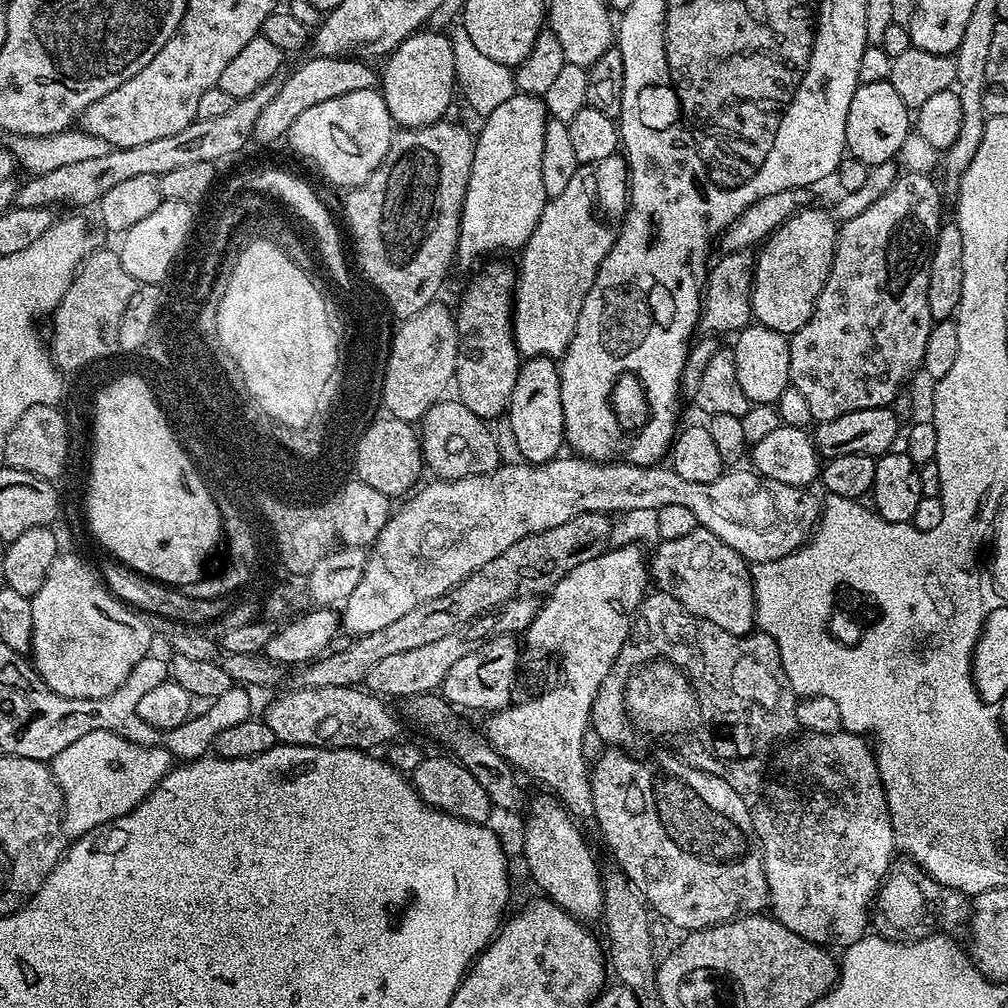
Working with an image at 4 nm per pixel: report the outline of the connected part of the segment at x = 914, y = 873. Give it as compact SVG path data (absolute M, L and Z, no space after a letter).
M911 858L893 863L876 893L875 915L880 915L879 931L889 940L918 940L940 930L952 930L960 920L961 893L946 888Z

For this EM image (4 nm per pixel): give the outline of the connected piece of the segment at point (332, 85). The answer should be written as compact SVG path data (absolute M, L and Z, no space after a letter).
M317 56L300 65L285 81L275 98L258 114L258 122L254 129L255 139L268 144L271 140L287 137L290 126L302 114L302 110L310 110L310 106L318 106L321 102L330 102L330 98L342 98L342 94L352 94L354 90L370 90L378 84L378 72L371 68L371 63L360 58L347 56Z

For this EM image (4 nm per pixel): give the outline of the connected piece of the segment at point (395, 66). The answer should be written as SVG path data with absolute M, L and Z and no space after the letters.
M421 30L407 36L394 51L389 52L383 61L382 95L390 110L393 121L401 129L421 128L427 124L438 124L445 119L448 107L452 104L452 92L457 91L454 72L454 46L451 39L440 30Z

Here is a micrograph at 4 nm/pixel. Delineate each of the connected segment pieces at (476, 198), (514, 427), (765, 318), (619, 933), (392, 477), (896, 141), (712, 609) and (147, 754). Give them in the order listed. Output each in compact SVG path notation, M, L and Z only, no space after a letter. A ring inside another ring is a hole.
M516 92L493 113L483 117L474 140L474 162L470 166L470 182L466 186L466 198L460 211L460 233L454 259L459 267L460 264L464 268L471 264L479 265L487 252L515 253L523 249L530 234L534 234L534 226L538 226L538 218L550 199L546 186L542 186L542 141L546 138L549 119L543 99L527 96L525 92Z
M534 356L521 363L518 382L514 382L514 394L510 394L507 420L508 428L512 431L512 440L520 451L521 461L545 464L548 460L555 460L561 455L566 444L562 418L562 390L560 369L553 357Z
M809 206L782 222L759 245L752 269L752 320L785 334L797 332L814 314L818 294L826 286L836 249L838 221L828 208Z
M619 870L608 871L603 875L602 924L608 932L611 948L608 948L608 962L617 975L616 978L632 989L641 999L655 999L656 977L654 974L654 942L650 928L650 910L643 897ZM650 917L650 918L649 918ZM654 960L654 962L653 962Z
M389 415L383 419L374 419L361 435L358 452L354 455L355 476L366 482L366 486L374 486L374 490L381 494L390 498L404 498L417 487L416 479L420 471L425 471L424 453L420 451L417 429L409 421Z
M887 79L857 84L854 98L850 98L850 110L846 110L847 155L869 166L895 161L909 133L910 109Z
M699 526L682 538L660 540L657 545L656 553L650 556L650 576L659 591L670 594L670 598L678 601L690 614L706 622L714 622L714 626L722 626L722 630L730 630L730 634L747 636L753 631L756 609L749 561L726 546L726 542L710 534L710 530Z
M98 730L78 738L50 761L50 767L64 795L64 834L75 838L93 832L103 824L130 814L162 782L174 757L164 748L138 746L126 738Z

